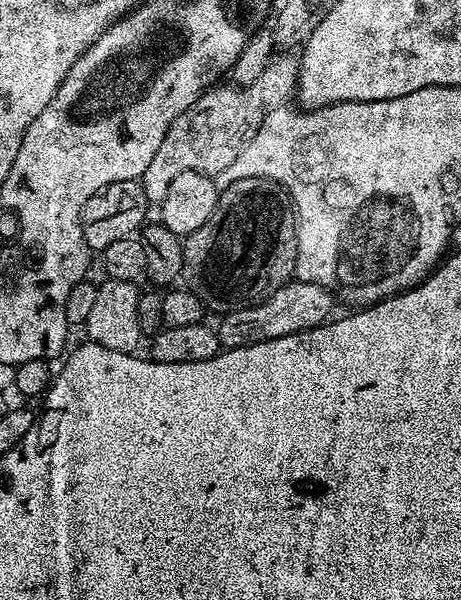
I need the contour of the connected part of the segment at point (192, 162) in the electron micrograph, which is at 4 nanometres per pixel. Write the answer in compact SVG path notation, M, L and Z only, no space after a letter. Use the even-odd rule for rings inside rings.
M281 52L251 84L210 85L199 96L199 100L195 100L195 104L191 104L191 108L180 114L171 128L167 128L163 144L159 144L151 164L147 164L147 172L143 172L139 181L150 202L161 203L163 196L167 196L167 188L171 188L171 180L175 180L175 176L180 176L182 172L215 176L223 172L223 168L231 168L231 160L243 152L251 136L255 136L259 124L267 120L276 106L284 106L294 97L297 89L297 63L298 59L292 53Z

